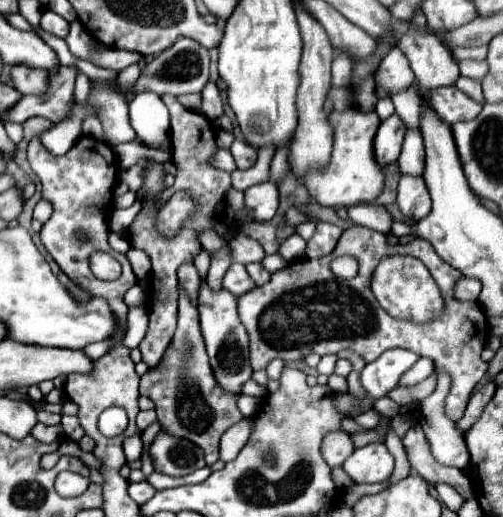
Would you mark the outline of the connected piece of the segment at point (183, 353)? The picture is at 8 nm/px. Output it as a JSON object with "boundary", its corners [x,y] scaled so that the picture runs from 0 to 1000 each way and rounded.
{"boundary":[[[358,557],[358,603],[354,634],[342,654],[342,665],[326,681],[314,708],[298,712],[278,731],[278,762],[294,766],[310,781],[314,816],[346,843],[362,843],[398,863],[410,878],[414,901],[433,890],[433,855],[437,843],[485,805],[469,789],[469,766],[445,758],[417,716],[414,685],[406,673],[406,654],[398,642],[394,600],[378,588],[370,569]]]}

